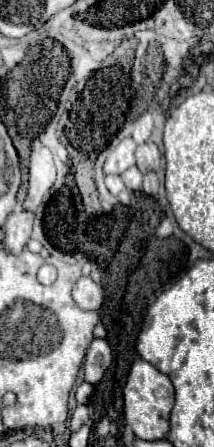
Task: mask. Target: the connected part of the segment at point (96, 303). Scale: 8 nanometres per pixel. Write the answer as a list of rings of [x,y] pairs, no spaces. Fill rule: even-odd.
[[[81,277],[73,287],[73,299],[85,311],[101,311],[105,303],[105,291],[91,277]]]

